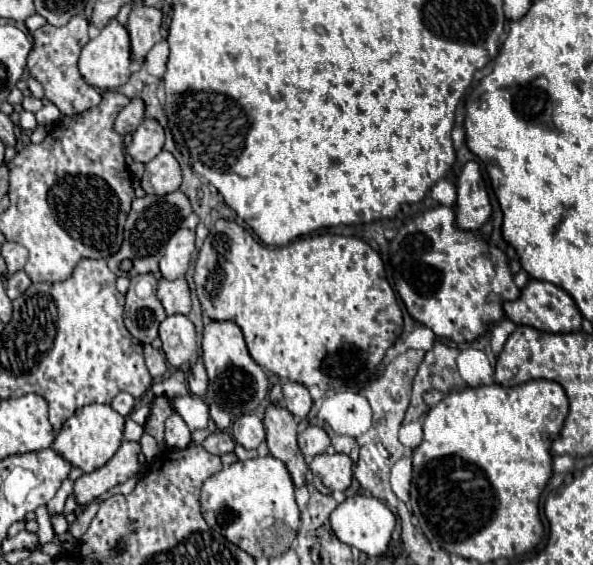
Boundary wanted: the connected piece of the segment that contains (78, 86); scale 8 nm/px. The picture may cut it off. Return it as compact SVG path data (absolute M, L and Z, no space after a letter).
M79 16L71 18L69 24L65 24L61 28L45 24L37 32L33 32L33 48L27 58L29 76L43 84L45 98L49 102L53 102L63 116L69 116L69 118L75 118L75 116L87 112L89 108L95 108L101 102L101 92L97 88L89 86L77 70L79 52L87 42L89 42L87 20L79 18Z

